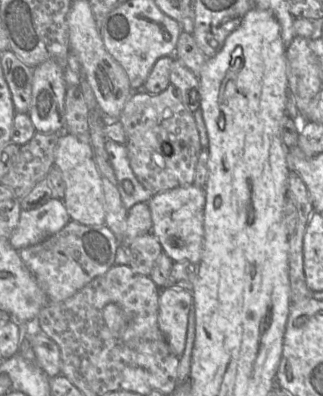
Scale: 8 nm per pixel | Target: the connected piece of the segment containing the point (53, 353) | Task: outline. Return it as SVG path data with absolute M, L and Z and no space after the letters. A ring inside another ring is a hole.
M38 319L28 323L27 339L34 351L38 365L49 377L61 375L60 349L58 345L44 334Z

